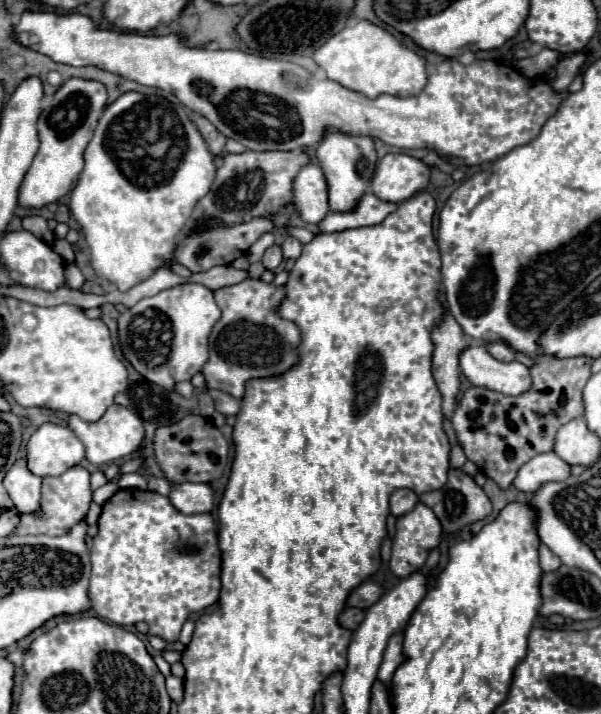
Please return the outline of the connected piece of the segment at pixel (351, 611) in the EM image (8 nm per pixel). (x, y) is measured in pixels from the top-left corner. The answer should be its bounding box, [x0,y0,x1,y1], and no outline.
[340,607,364,629]

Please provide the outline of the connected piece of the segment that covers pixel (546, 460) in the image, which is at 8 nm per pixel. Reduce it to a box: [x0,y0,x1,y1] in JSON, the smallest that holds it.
[514,451,570,493]

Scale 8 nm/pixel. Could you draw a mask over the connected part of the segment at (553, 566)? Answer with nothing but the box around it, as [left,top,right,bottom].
[538,545,560,571]

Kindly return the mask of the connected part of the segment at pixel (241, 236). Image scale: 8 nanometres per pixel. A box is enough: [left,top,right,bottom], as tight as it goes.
[176,219,274,273]

